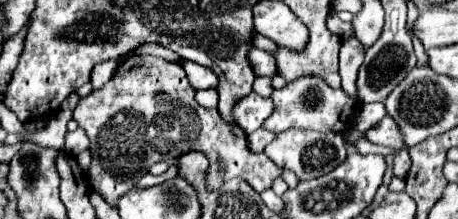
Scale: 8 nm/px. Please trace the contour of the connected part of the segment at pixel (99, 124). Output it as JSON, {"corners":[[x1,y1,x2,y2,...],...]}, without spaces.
{"corners":[[127,57,105,87,77,103,71,119,77,121,91,139,93,161,87,173,93,189,109,203,115,203,121,195,131,191,153,163,165,161,165,147,173,147,181,153,205,153,215,173,217,157,221,157,225,163,225,179,241,177,257,193,269,189,273,179,281,175,281,169,277,169,264,153,249,153,247,136,242,129,237,125,225,125,217,109,197,105,195,89,189,85,179,63,169,63,159,57]]}

